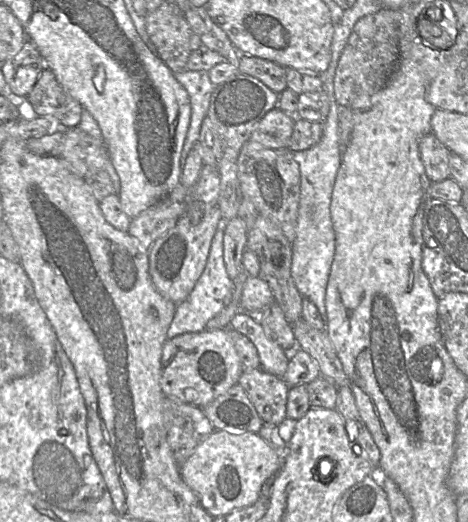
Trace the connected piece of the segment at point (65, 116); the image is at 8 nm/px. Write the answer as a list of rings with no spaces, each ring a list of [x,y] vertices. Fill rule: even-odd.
[[[47,67],[42,70],[26,99],[35,115],[52,116],[60,122],[62,128],[77,127],[81,120],[83,107],[61,87],[54,73]]]

